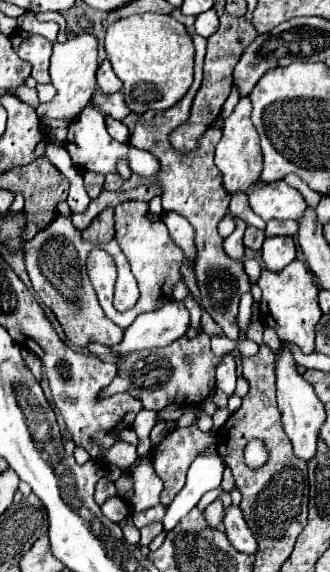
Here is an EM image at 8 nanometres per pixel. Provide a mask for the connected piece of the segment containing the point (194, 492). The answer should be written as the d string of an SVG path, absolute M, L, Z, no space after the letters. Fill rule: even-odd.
M218 452L214 454L206 454L202 458L196 458L188 470L188 480L184 490L174 498L174 502L166 508L166 514L162 518L164 524L164 532L170 532L184 514L188 514L190 508L194 508L198 504L198 500L208 492L220 486L222 482L222 474L224 474L226 464L222 462L222 458L218 456Z

